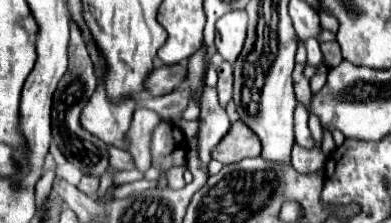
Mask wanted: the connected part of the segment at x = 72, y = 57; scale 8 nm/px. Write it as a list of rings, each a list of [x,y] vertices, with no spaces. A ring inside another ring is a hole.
[[[73,24],[71,28],[71,42],[69,42],[69,70],[61,78],[55,96],[53,96],[53,110],[51,110],[51,120],[53,120],[53,142],[59,146],[59,150],[65,154],[65,158],[77,166],[83,174],[91,176],[101,176],[109,168],[109,154],[105,142],[95,138],[91,132],[87,132],[81,122],[81,110],[89,102],[91,94],[95,92],[97,76],[93,70],[93,64],[89,60],[89,52],[85,48],[85,40],[81,40],[81,32],[77,32],[77,26]]]

